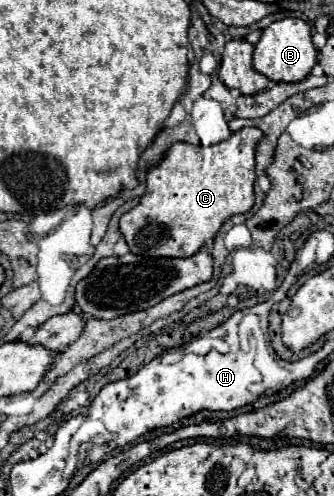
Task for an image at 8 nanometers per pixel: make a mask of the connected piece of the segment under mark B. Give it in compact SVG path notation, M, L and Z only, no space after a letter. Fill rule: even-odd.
M282 18L262 30L260 42L254 46L254 70L274 82L302 82L316 64L316 48L312 44L310 24L300 18Z

